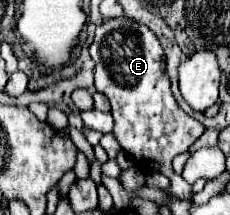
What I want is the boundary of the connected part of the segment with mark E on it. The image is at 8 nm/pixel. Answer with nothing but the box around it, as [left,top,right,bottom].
[90,17,204,199]

